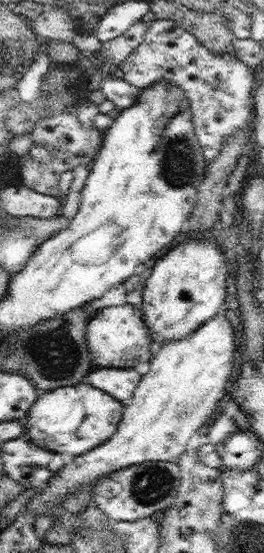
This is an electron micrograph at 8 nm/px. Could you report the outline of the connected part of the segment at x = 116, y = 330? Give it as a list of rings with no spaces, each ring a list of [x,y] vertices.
[[[130,304],[96,310],[87,323],[86,339],[94,363],[100,363],[95,367],[134,368],[140,362],[149,362],[155,350],[151,333],[143,320],[140,307]]]

